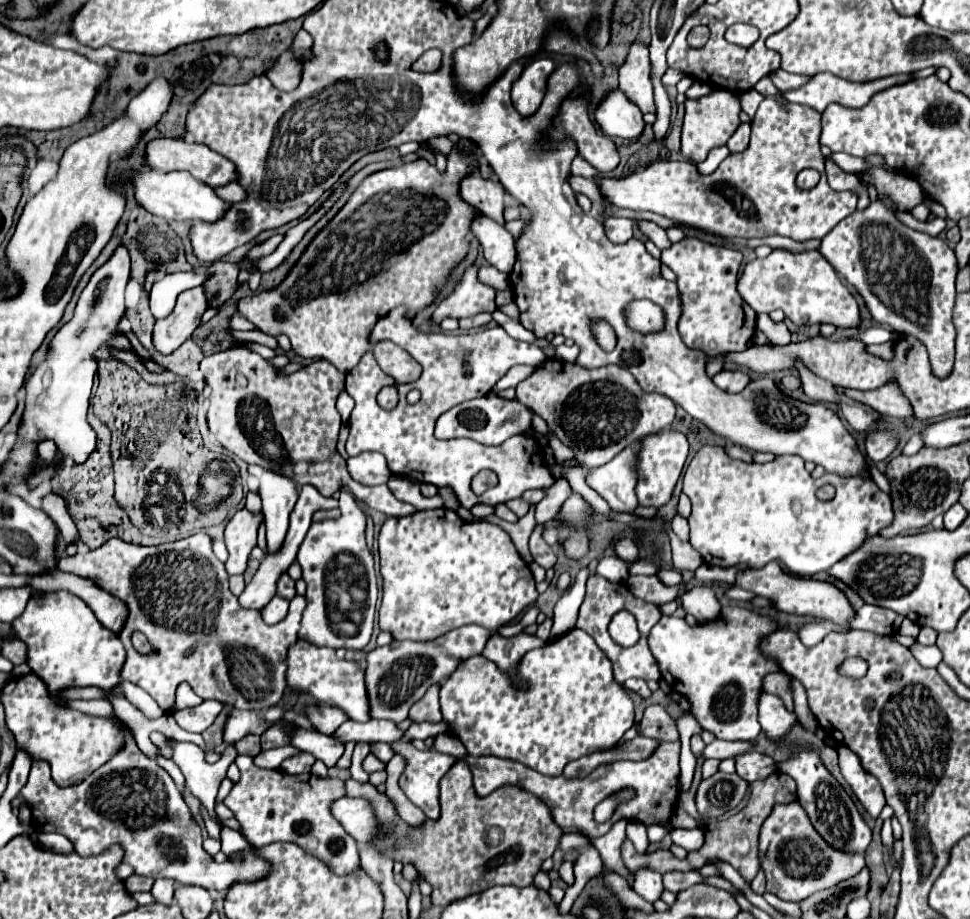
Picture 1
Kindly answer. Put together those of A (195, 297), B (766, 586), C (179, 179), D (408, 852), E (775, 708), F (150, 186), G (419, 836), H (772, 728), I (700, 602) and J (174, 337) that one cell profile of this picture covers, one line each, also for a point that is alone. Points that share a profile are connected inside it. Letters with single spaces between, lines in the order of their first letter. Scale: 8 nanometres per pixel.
A J
B
C F
D G
E H
I

